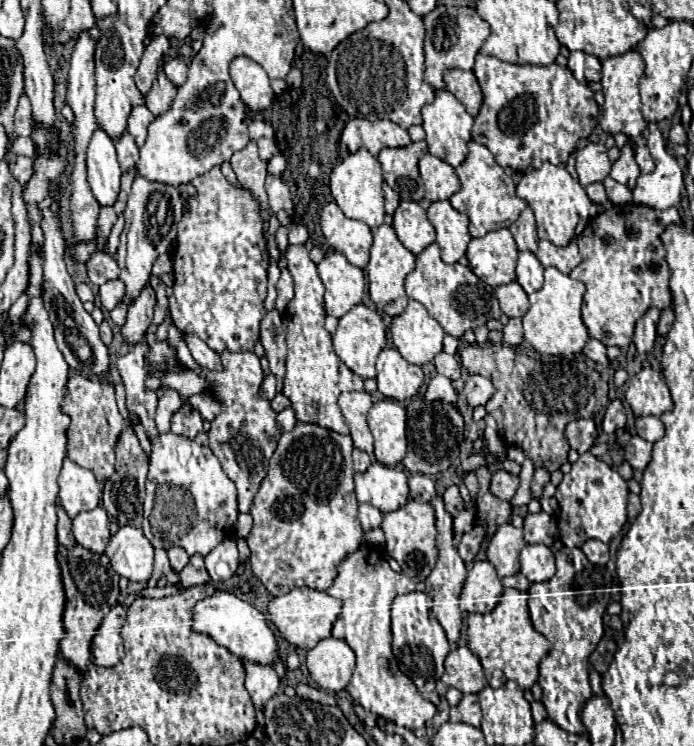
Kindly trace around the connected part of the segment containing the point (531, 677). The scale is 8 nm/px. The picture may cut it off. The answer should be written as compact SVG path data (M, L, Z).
M506 588L500 604L490 614L470 614L468 616L468 646L480 658L486 680L492 688L504 686L504 682L514 680L522 690L530 690L538 680L540 662L552 650L552 644L534 630L528 614L528 594L516 588Z

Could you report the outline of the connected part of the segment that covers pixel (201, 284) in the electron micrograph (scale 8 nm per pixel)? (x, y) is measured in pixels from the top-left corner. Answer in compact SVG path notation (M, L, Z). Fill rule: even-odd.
M214 166L210 172L206 172L202 176L196 176L190 184L196 188L196 194L186 200L184 216L180 220L180 230L178 230L178 244L176 244L176 252L174 252L174 294L170 296L172 320L174 320L178 330L182 330L186 334L196 334L216 352L254 350L254 344L260 340L260 322L266 314L264 300L266 300L266 268L268 268L268 262L266 262L266 256L264 256L266 238L264 238L264 218L260 214L260 202L256 202L256 198L252 198L252 194L248 194L248 190L244 190L244 186L232 186L224 178L224 174L220 172L218 166Z

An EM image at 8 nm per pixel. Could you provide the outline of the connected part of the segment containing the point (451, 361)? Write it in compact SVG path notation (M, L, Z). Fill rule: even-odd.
M440 352L440 354L434 358L434 366L436 366L436 370L438 370L440 374L444 374L444 376L450 378L450 380L458 380L458 378L462 376L462 372L460 372L460 362L458 362L454 356L446 354L446 352Z

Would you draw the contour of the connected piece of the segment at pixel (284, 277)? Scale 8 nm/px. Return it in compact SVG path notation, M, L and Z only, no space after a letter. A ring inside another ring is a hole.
M282 268L280 280L278 280L278 284L276 284L276 290L278 290L276 308L278 308L280 312L284 312L284 310L286 310L286 306L288 306L288 302L290 302L290 300L292 300L292 296L294 296L294 288L292 288L292 276L290 276L290 272L288 272L286 268Z

